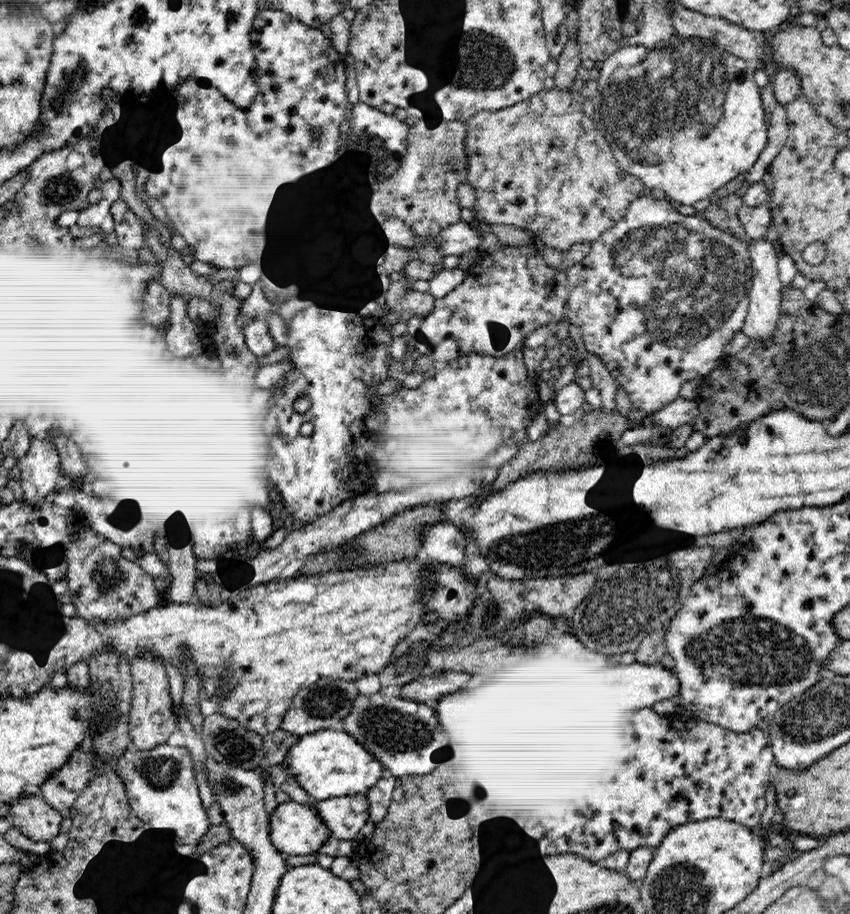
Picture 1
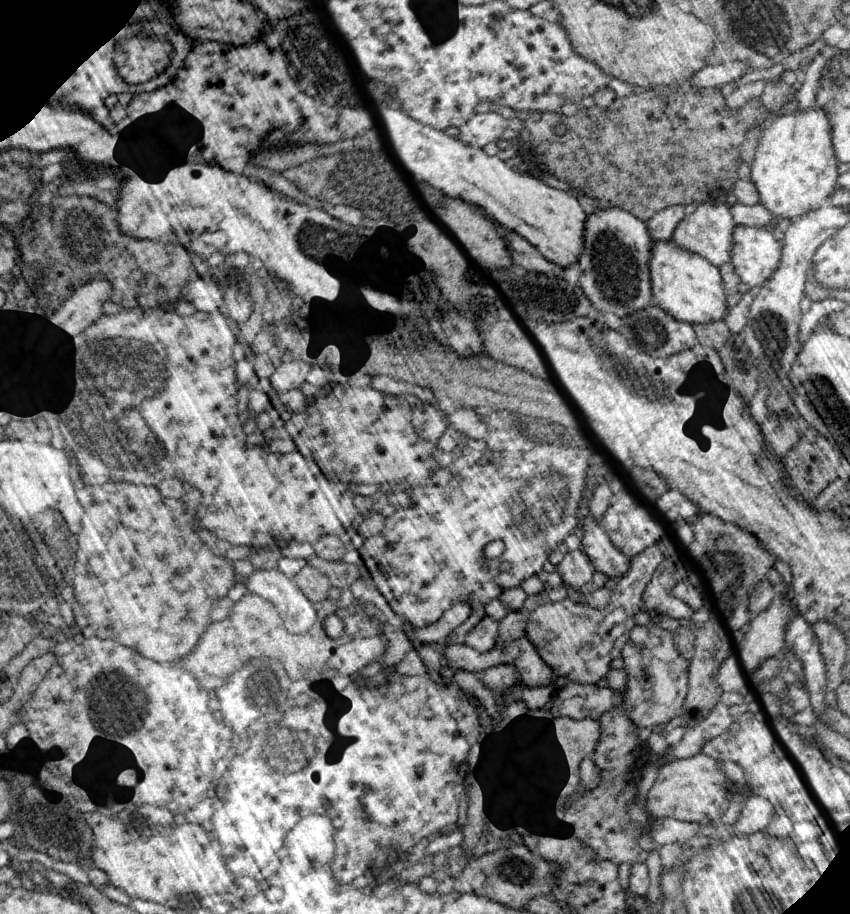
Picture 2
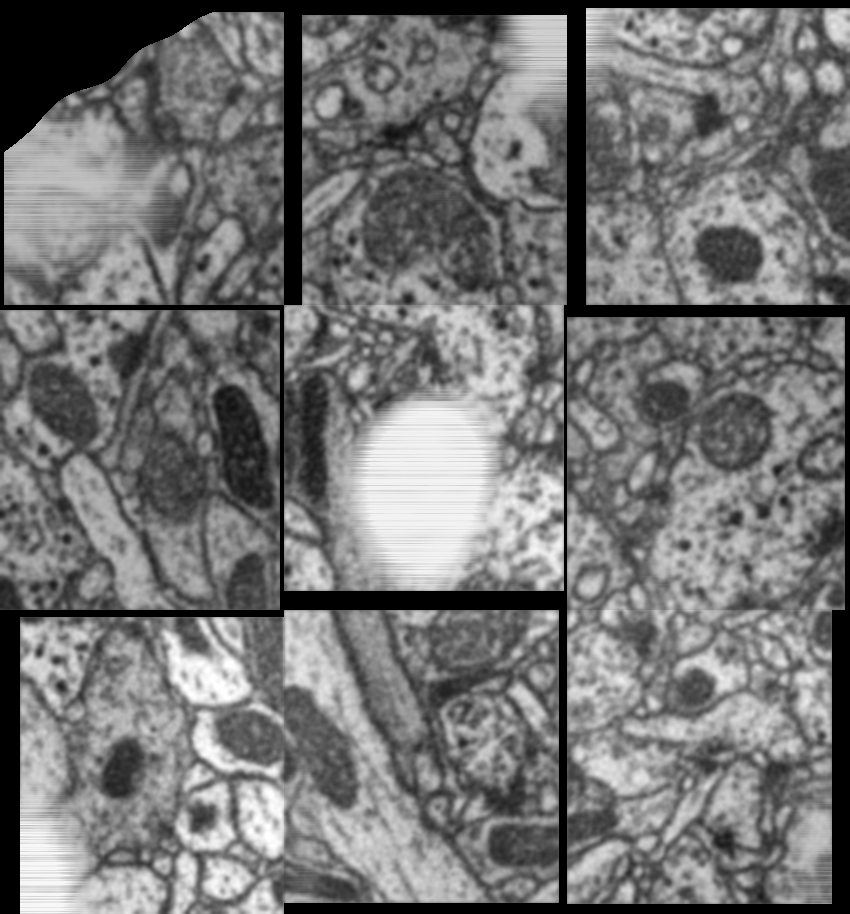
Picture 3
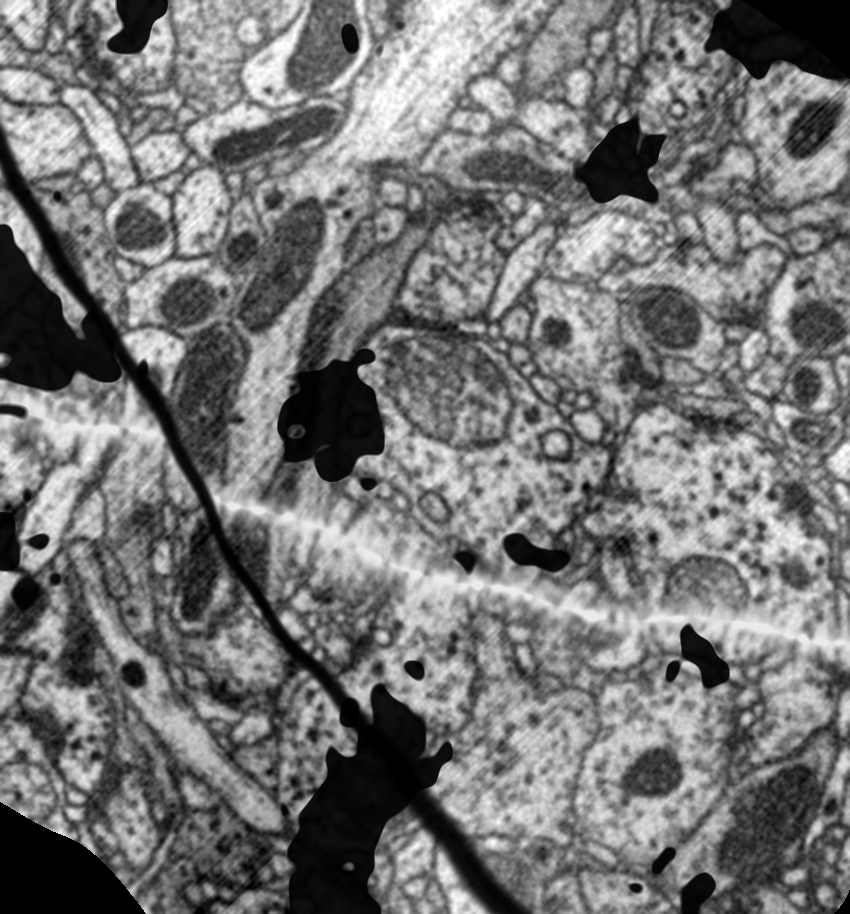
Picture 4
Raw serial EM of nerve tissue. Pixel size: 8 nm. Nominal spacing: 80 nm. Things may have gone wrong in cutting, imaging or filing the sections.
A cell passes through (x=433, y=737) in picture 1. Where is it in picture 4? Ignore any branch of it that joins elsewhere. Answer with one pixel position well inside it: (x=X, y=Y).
(x=185, y=296)

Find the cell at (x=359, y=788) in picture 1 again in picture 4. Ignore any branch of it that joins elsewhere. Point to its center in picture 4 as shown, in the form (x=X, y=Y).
(x=201, y=218)

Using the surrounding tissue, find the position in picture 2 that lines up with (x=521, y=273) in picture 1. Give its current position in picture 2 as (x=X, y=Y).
(x=232, y=507)

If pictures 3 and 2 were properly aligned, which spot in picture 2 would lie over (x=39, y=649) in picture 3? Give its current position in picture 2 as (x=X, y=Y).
(x=551, y=56)

